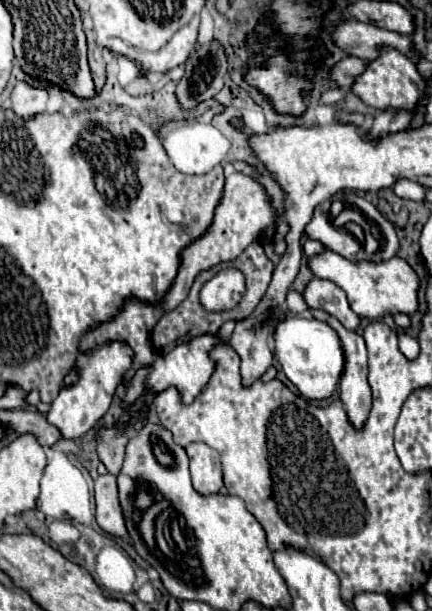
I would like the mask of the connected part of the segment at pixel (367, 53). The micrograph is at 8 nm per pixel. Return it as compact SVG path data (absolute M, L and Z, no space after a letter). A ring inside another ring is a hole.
M345 19L343 23L339 23L333 29L331 37L333 37L333 43L347 55L367 59L367 61L375 59L379 55L381 45L395 47L409 57L415 55L411 37L403 37L401 33L379 29L375 25L367 25L367 23L355 21L355 19Z

